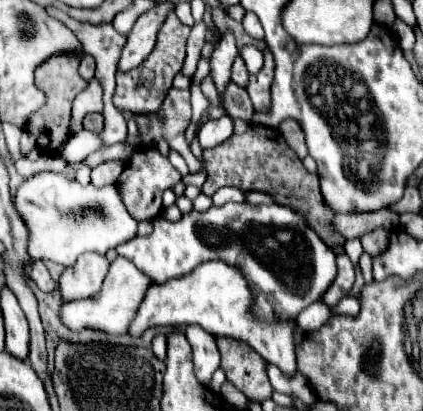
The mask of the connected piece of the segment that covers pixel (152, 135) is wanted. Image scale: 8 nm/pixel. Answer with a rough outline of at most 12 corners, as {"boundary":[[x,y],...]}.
{"boundary":[[169,89],[163,115],[123,113],[137,121],[141,143],[165,139],[189,171],[201,165],[185,141],[191,119],[191,89]]}

